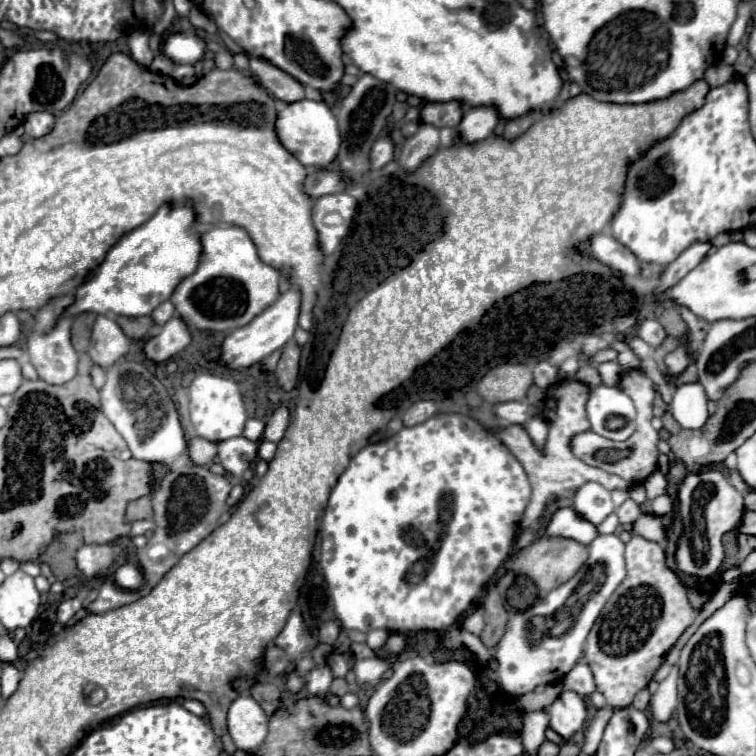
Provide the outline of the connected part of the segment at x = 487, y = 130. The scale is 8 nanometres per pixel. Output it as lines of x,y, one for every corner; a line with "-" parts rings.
471,106
467,108
457,130
461,132
463,140
477,142
485,140
495,130
497,122
499,122
497,106

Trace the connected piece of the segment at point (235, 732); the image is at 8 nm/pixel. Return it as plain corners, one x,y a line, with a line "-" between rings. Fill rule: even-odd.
239,696
229,706
227,726
239,750
249,752
257,748
267,736
267,724
269,724
267,714
251,696

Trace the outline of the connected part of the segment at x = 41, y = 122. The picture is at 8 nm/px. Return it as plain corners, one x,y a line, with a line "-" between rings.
31,112
25,116
23,128
29,138
39,138
39,136
45,136
47,132
51,132
53,122
55,122
55,118
51,112

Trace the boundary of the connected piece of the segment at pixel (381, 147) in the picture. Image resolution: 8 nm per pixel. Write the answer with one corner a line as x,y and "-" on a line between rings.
381,138
381,140
377,140
375,144
373,144
373,148
371,148
371,152
369,152
369,162
371,162
371,172
375,172
375,170
381,170
391,158
393,158
393,154
395,154
395,144
393,144
393,140
391,138

